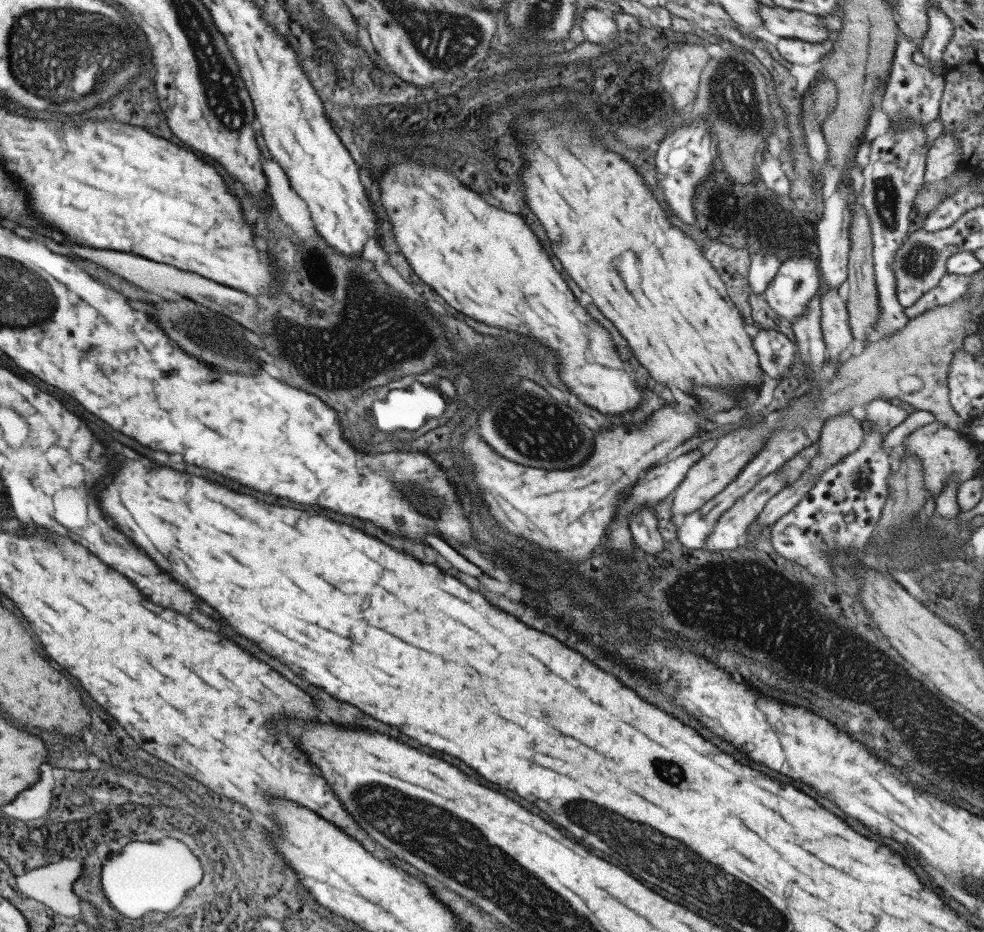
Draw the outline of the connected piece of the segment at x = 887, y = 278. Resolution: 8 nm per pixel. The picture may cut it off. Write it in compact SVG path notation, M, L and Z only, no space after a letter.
M921 128L907 130L907 132L901 132L901 134L895 134L893 130L887 130L887 134L873 138L873 142L869 146L869 162L865 164L865 168L861 172L859 194L861 194L861 204L865 206L867 216L869 216L869 224L871 224L873 270L875 270L877 304L879 304L879 318L873 324L873 328L875 328L875 332L881 332L883 338L889 338L889 336L897 334L911 320L903 312L903 306L897 300L897 278L895 278L895 272L893 272L893 260L895 260L895 254L901 248L903 240L915 228L915 222L913 222L913 200L919 194L919 190L923 188L923 168L925 168L925 160L927 160L927 150L923 148L923 140L925 140L925 130L921 130Z

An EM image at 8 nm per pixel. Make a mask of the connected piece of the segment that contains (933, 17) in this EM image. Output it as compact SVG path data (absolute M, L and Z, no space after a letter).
M935 4L927 8L927 16L929 16L929 30L923 38L921 54L925 54L931 60L941 60L943 50L953 38L953 24L945 16L945 12Z

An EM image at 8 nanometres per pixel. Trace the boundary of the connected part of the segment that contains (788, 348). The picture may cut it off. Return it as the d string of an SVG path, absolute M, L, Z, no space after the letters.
M759 330L759 334L753 338L753 344L757 348L759 366L767 376L779 382L791 376L793 356L797 352L795 342L787 340L781 332Z

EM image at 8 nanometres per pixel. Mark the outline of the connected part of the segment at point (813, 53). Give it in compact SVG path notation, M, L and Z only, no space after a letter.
M779 38L775 50L779 56L783 56L789 64L799 64L799 66L809 66L819 62L825 54L831 52L835 40L825 40L825 46L815 46L797 38Z

